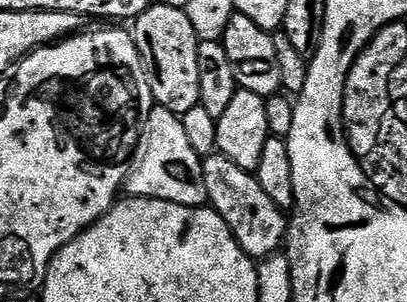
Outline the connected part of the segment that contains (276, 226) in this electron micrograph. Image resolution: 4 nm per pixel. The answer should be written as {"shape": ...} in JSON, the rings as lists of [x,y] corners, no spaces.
{"shape":[[[207,155],[202,160],[204,185],[208,189],[208,203],[214,211],[224,217],[228,229],[236,237],[240,249],[255,261],[279,254],[286,242],[287,216],[274,204],[272,197],[260,189],[257,178],[251,172],[240,169],[228,161],[228,157]]]}

